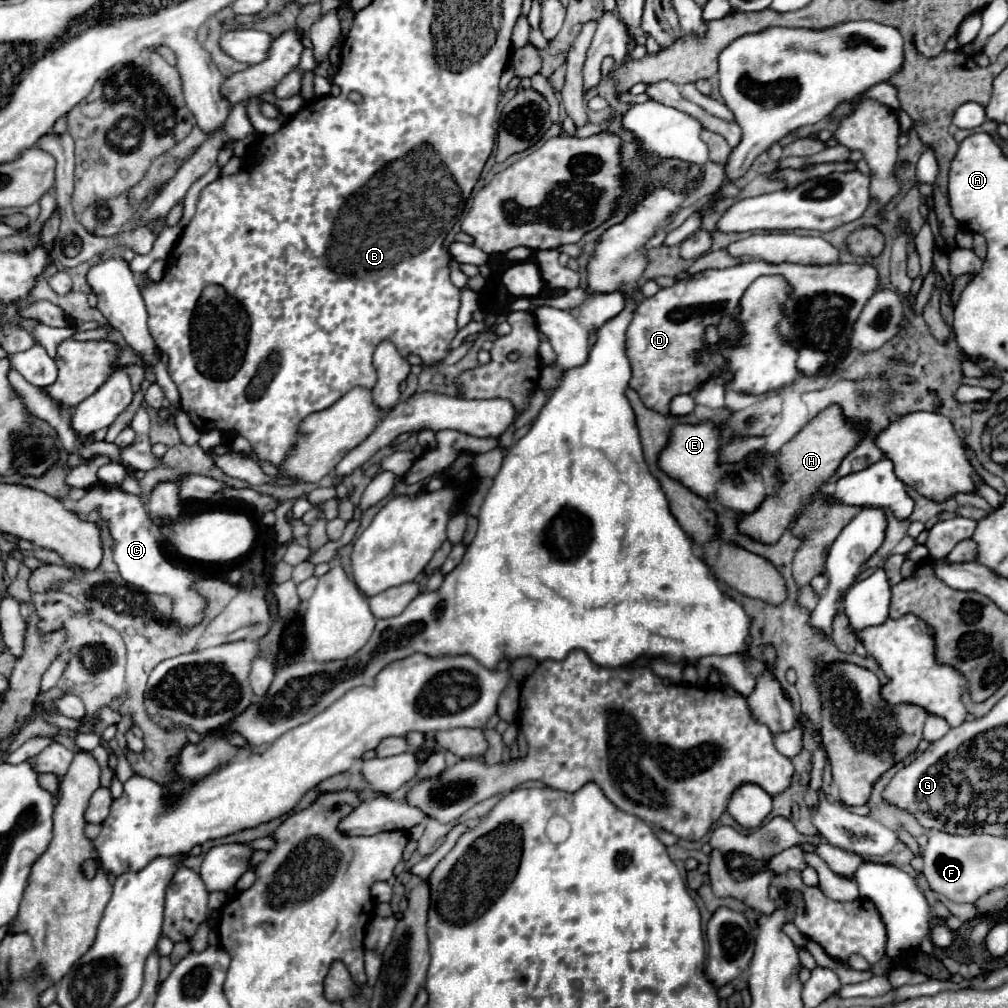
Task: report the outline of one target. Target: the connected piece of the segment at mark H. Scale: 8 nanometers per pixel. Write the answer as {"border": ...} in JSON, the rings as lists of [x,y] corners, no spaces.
{"border":[[[837,405],[823,409],[783,447],[779,455],[779,473],[781,477],[791,475],[791,479],[781,481],[781,489],[777,495],[769,495],[767,501],[763,501],[763,505],[755,513],[745,515],[739,521],[739,529],[763,543],[775,543],[787,529],[789,521],[795,519],[795,515],[799,513],[803,501],[815,491],[819,491],[819,487],[835,473],[839,461],[857,445],[857,439],[857,433],[843,421],[841,409]]]}

